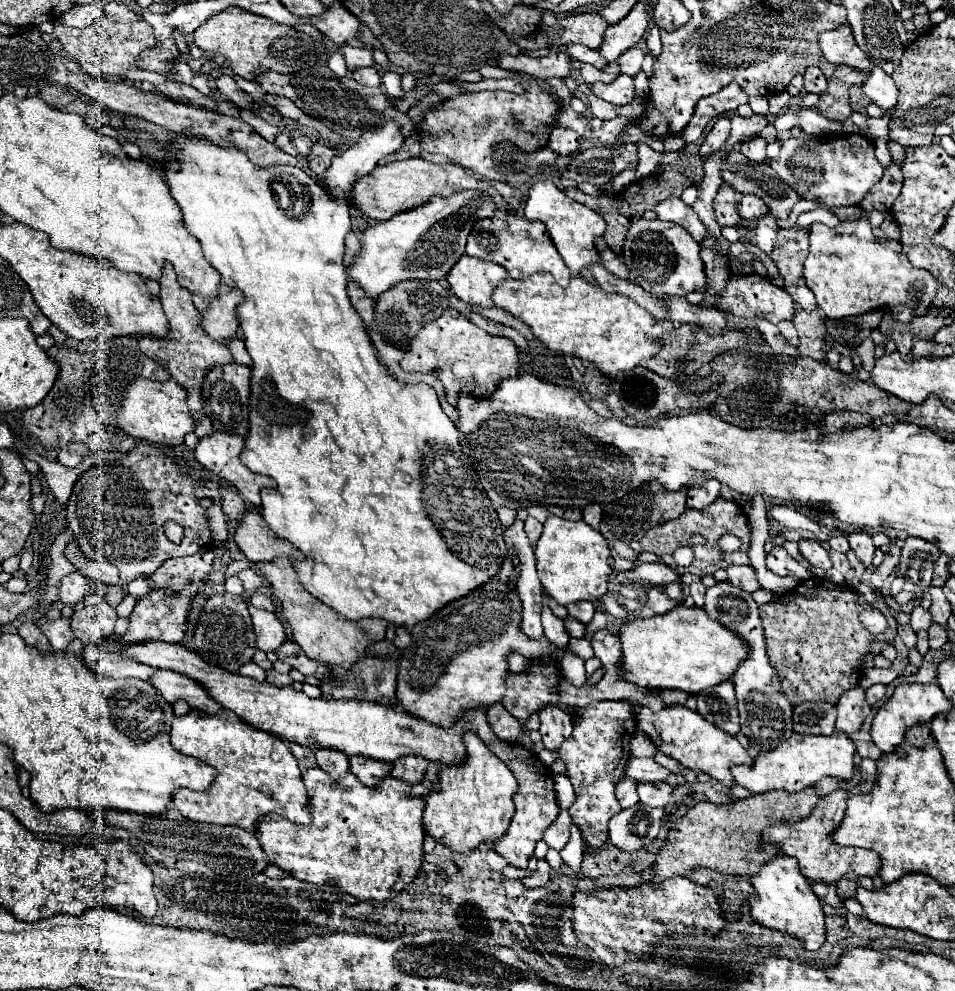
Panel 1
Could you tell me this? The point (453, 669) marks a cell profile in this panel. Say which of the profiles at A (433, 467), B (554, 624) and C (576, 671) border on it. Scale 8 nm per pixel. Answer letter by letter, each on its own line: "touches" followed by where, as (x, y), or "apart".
A: touches (453, 600)
B: touches (554, 644)
C: touches (574, 653)

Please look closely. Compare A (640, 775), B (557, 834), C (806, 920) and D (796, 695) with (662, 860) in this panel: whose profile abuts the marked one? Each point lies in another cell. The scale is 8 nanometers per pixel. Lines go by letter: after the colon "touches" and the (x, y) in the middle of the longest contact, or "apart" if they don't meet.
A: apart
B: apart
C: touches (762, 866)
D: apart

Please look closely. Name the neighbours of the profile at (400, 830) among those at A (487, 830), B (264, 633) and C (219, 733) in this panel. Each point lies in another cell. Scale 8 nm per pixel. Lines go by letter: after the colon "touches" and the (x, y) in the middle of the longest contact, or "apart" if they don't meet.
A: touches (422, 818)
B: apart
C: touches (289, 819)

